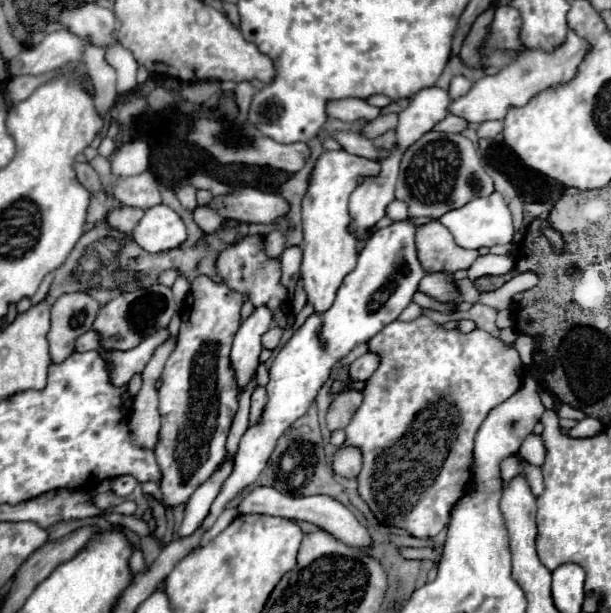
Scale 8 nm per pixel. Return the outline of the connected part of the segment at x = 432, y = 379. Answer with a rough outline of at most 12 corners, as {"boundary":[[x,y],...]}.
{"boundary":[[427,316],[369,350],[345,446],[379,524],[431,538],[517,350]]}

